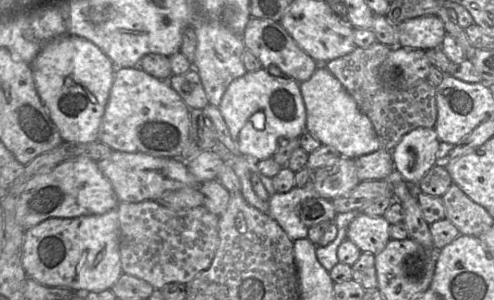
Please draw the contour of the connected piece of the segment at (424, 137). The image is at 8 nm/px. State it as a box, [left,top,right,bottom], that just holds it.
[392,128,440,185]

